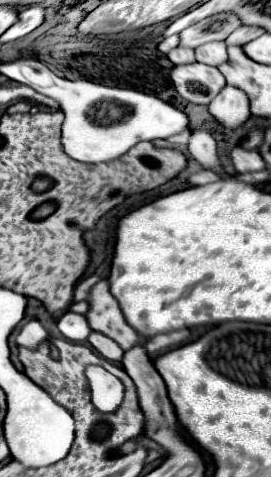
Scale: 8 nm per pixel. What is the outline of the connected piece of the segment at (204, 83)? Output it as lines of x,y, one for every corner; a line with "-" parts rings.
190,63
190,65
176,65
172,69
172,83
176,91
188,101
196,105
210,105
210,101
224,89
226,79
220,75
216,67

